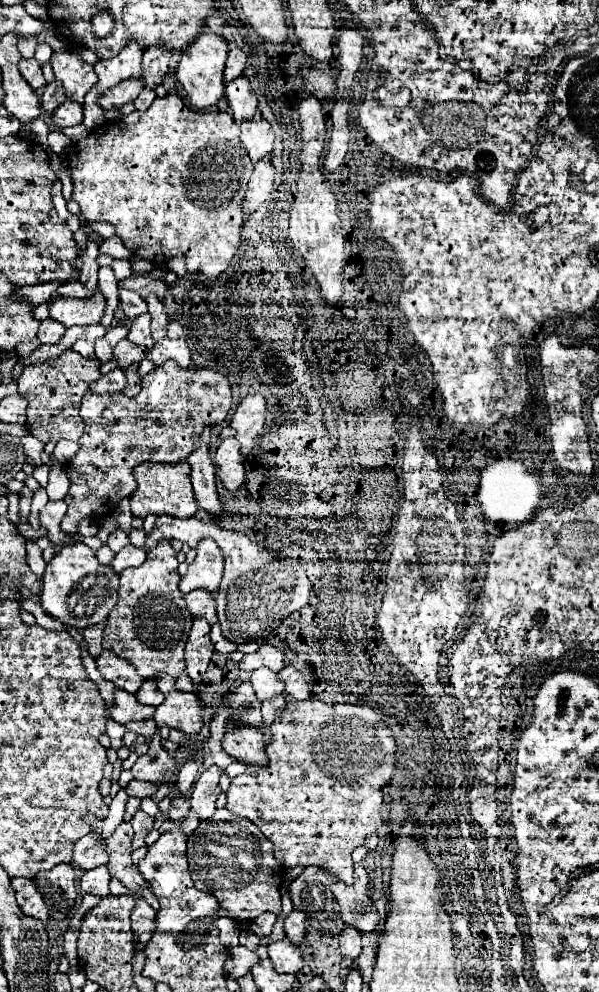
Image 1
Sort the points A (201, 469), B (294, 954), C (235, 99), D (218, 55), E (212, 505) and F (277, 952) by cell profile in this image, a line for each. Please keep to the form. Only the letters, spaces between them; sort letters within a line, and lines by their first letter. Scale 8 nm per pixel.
A E
B F
C
D

